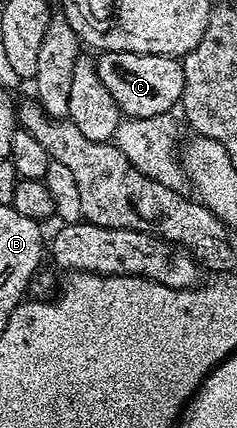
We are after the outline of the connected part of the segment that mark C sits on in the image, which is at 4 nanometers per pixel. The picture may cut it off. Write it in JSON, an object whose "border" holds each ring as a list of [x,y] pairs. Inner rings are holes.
{"border":[[[105,50],[96,58],[96,71],[102,76],[102,84],[106,84],[110,96],[114,96],[114,104],[118,104],[121,115],[129,118],[149,118],[162,116],[175,111],[184,91],[184,68],[177,59],[167,58],[161,54],[135,54],[121,50]]]}

